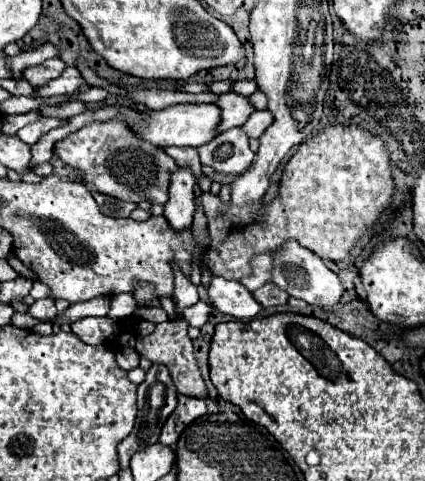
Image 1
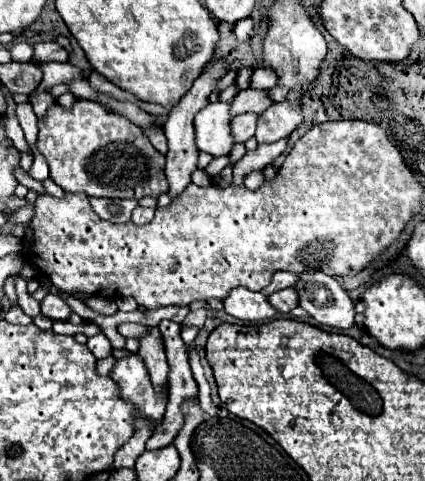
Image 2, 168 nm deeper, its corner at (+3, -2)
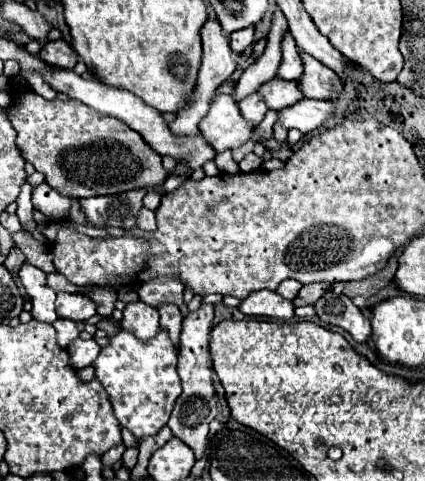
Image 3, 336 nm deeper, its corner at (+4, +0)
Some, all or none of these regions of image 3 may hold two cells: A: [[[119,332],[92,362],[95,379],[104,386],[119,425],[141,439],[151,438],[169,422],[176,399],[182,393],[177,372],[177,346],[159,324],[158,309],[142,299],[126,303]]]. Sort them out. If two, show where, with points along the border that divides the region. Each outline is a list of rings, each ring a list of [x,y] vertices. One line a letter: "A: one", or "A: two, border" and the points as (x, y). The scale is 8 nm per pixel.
A: two, border (120, 327), (131, 331), (141, 340), (153, 337), (161, 329)

